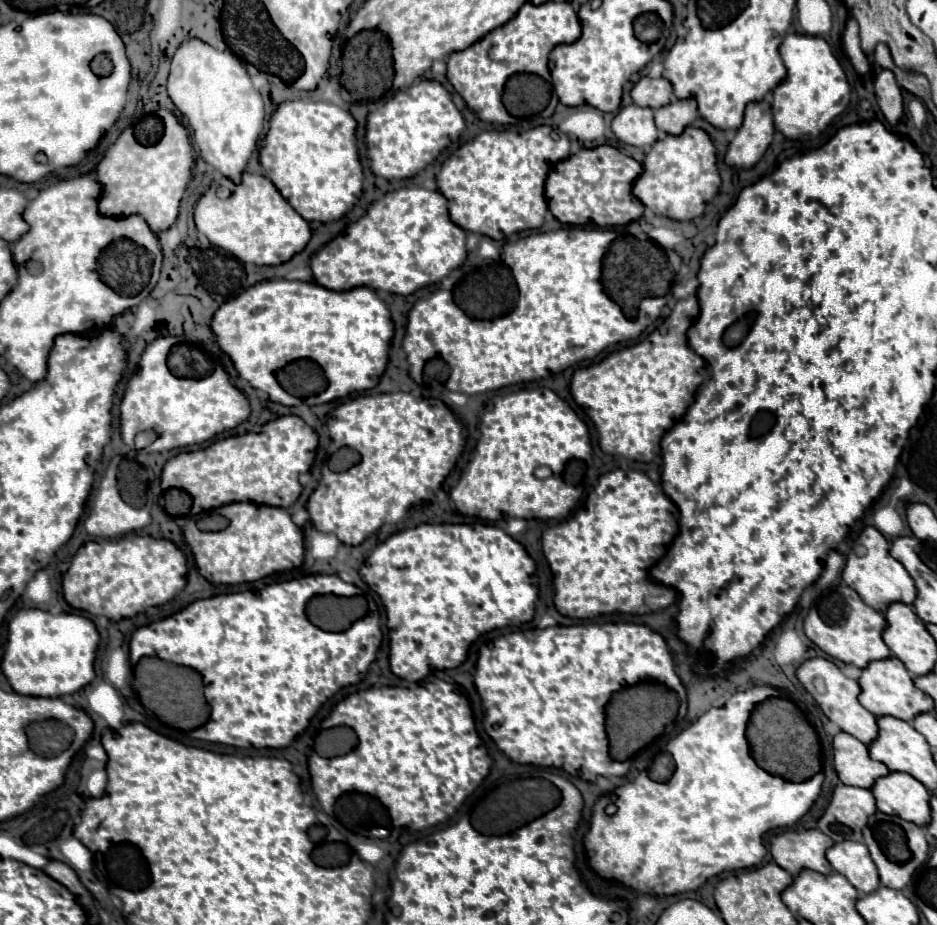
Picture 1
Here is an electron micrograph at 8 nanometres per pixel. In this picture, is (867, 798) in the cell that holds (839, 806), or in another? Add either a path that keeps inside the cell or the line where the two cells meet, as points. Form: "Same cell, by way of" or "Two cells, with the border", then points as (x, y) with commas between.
Same cell, by way of (853, 800)

